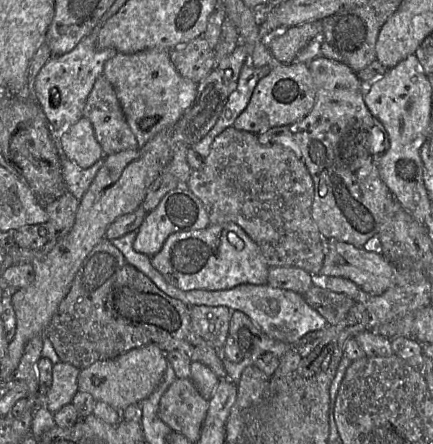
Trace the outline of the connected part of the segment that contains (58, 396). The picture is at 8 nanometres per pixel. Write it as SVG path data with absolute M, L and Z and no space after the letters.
M59 362L53 366L53 382L46 397L46 407L55 414L72 403L78 390L80 369L70 363Z

